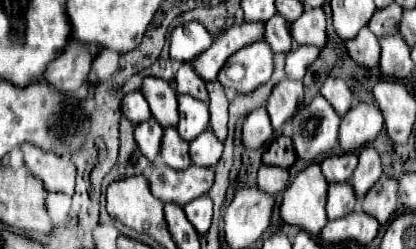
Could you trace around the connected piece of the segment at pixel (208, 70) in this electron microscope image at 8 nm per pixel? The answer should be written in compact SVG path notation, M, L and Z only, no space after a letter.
M240 23L232 25L226 31L222 31L216 41L194 59L196 73L204 81L214 81L218 77L218 71L224 67L226 59L234 55L238 49L258 41L264 37L264 23Z

